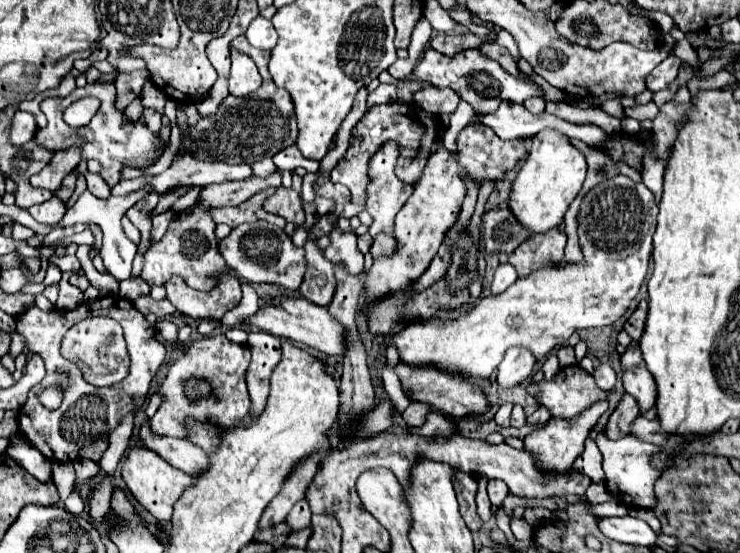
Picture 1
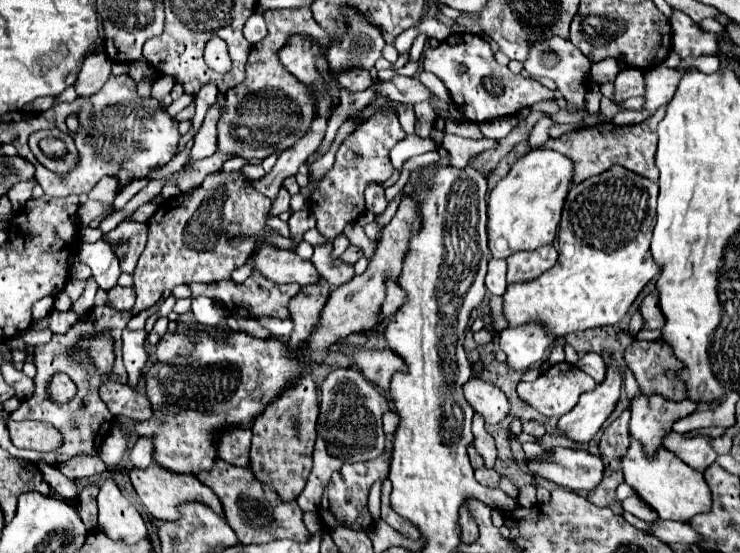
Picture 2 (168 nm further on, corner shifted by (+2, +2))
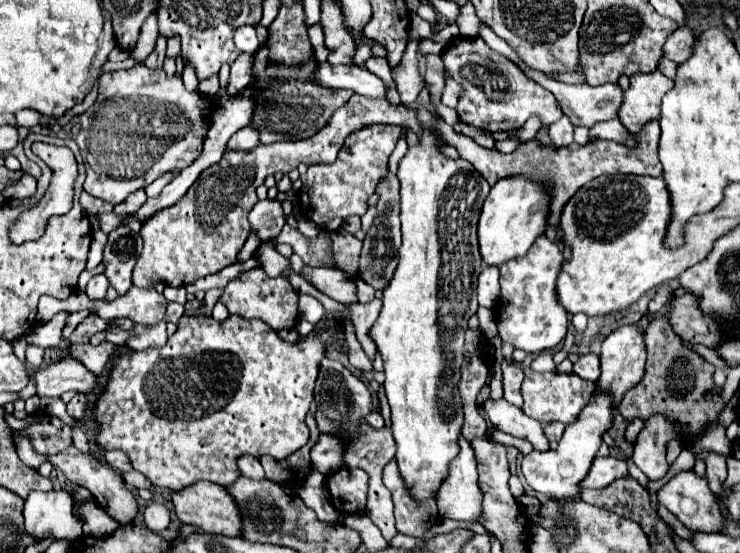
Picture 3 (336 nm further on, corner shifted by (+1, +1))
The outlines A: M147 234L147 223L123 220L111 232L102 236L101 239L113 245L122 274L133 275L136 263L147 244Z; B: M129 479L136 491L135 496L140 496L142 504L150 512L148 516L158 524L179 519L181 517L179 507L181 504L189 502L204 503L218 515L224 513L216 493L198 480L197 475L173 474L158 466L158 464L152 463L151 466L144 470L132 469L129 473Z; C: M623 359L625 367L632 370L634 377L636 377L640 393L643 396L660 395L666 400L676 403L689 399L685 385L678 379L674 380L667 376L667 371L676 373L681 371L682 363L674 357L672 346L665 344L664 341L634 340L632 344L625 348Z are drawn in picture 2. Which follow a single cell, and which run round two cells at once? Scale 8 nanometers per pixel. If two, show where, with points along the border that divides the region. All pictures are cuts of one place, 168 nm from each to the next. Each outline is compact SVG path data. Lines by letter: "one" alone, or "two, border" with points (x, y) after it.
A: one
B: one
C: one

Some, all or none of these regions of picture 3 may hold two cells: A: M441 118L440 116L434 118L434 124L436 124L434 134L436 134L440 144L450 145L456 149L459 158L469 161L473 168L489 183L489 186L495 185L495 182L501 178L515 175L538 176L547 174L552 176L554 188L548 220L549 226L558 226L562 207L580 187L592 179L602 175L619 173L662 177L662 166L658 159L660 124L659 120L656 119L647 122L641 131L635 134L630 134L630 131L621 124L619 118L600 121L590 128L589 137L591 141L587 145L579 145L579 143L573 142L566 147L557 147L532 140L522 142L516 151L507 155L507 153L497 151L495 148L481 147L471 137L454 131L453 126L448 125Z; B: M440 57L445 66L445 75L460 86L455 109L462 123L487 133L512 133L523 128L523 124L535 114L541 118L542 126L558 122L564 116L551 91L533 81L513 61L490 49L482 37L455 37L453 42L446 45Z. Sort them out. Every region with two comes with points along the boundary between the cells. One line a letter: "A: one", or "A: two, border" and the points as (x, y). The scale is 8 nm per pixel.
A: two, border (632, 134), (632, 145), (604, 138), (590, 139)
B: one

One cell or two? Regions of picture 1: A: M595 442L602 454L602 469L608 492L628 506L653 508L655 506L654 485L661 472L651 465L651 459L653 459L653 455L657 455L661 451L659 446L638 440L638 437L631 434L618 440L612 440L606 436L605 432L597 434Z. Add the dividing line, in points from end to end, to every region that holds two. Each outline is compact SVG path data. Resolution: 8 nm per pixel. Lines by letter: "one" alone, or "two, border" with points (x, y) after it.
A: one

